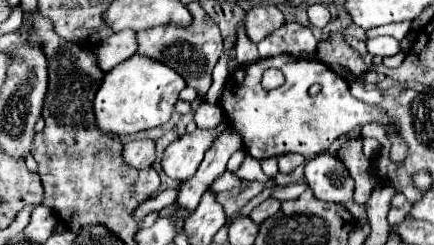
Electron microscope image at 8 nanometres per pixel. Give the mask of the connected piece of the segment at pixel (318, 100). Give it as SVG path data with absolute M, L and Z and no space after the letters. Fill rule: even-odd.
M286 55L260 59L252 65L242 65L230 79L222 93L220 107L226 111L230 125L242 135L244 149L254 159L280 157L286 153L300 153L312 159L324 153L338 137L348 135L352 129L366 123L380 123L390 137L390 159L402 163L408 157L408 143L398 137L392 125L392 117L382 107L370 107L350 95L346 79L330 71L322 61L292 61ZM266 69L278 69L284 75L284 83L276 89L262 87L262 73ZM310 85L322 85L318 95L308 95Z

